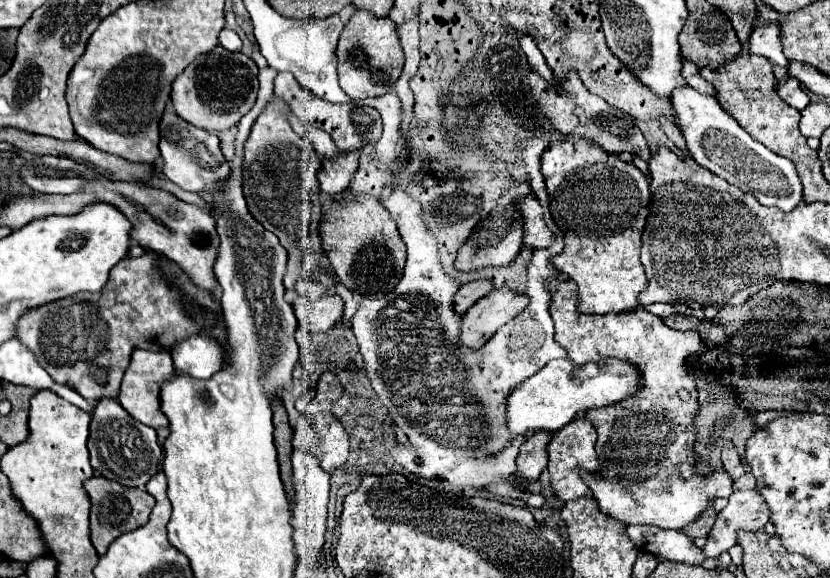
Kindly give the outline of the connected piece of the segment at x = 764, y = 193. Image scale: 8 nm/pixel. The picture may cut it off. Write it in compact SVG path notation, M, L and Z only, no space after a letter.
M680 87L672 93L672 109L678 127L694 161L722 177L726 183L758 199L760 205L776 205L782 211L792 211L802 201L802 185L790 159L776 155L760 141L750 137L734 117L730 117L714 97L700 95L692 87Z

